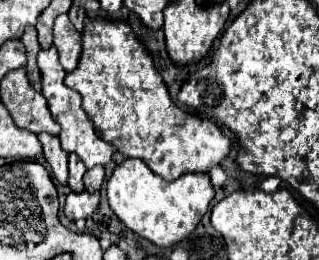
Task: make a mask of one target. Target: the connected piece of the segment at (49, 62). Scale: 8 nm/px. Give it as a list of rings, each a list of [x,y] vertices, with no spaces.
[[[52,45],[50,49],[42,49],[38,53],[38,67],[40,67],[40,73],[42,73],[42,95],[46,97],[48,101],[48,107],[52,111],[52,117],[60,123],[62,131],[60,131],[60,141],[62,141],[62,149],[66,153],[76,153],[82,163],[90,169],[94,165],[106,165],[110,159],[112,159],[112,153],[114,153],[114,147],[110,143],[104,143],[96,131],[94,131],[94,125],[92,121],[88,119],[88,115],[84,113],[82,109],[82,97],[80,93],[68,89],[64,85],[64,77],[66,77],[66,71],[62,69],[60,61],[58,61],[58,51],[56,47]]]

